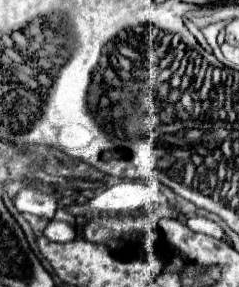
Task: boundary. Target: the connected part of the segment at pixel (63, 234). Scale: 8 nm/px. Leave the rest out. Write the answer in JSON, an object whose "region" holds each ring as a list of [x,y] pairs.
{"region":[[[52,220],[46,230],[44,230],[44,236],[52,242],[72,242],[76,238],[76,228],[70,226],[68,222],[58,222],[58,220]]]}

